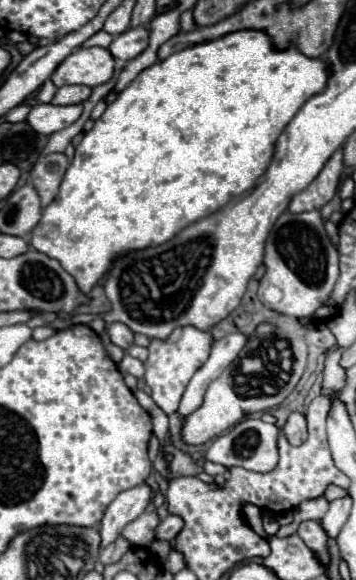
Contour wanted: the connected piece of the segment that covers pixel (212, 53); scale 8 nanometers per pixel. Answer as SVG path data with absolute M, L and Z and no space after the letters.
M241 29L241 31L227 33L219 39L211 39L211 41L187 47L179 53L169 55L161 63L147 67L145 71L141 71L135 77L135 81L127 89L123 89L117 95L117 99L113 103L109 103L109 107L101 115L101 119L95 121L93 129L77 145L75 157L65 173L65 179L61 183L57 199L53 199L53 203L43 211L39 225L31 233L31 237L33 237L31 245L37 251L61 261L63 269L75 279L79 291L89 293L91 287L97 283L97 279L101 279L109 271L113 257L119 257L121 253L127 253L129 249L145 249L145 247L161 245L161 243L169 241L173 235L177 235L181 229L191 225L193 221L199 221L201 217L207 217L207 215L215 213L217 209L221 209L231 197L237 197L237 195L245 193L247 189L251 189L257 183L257 179L267 171L271 157L275 153L277 137L283 133L287 123L295 117L295 113L301 109L301 105L309 97L321 93L327 87L327 79L329 79L329 63L325 59L305 57L297 49L293 39L287 49L277 49L273 39L265 31L259 31L259 29Z

